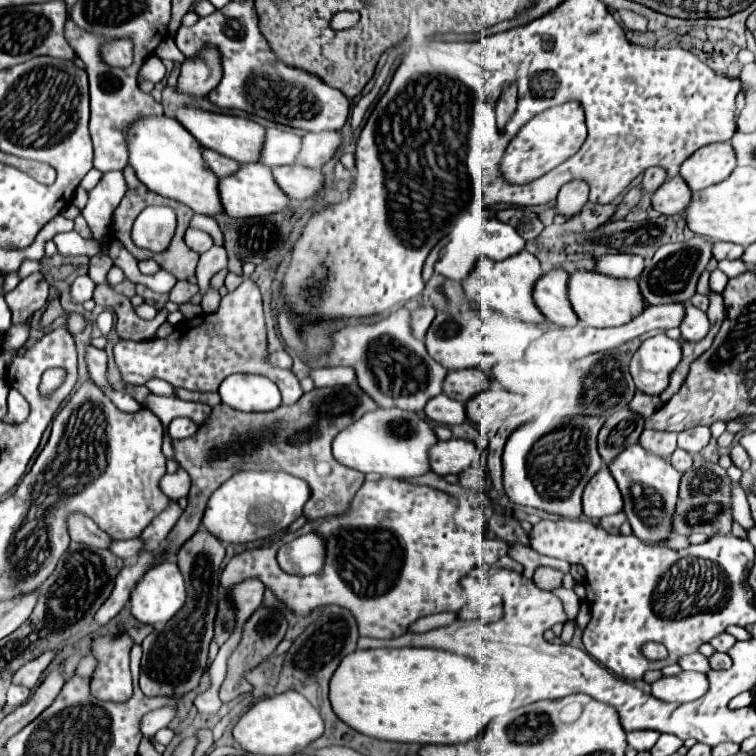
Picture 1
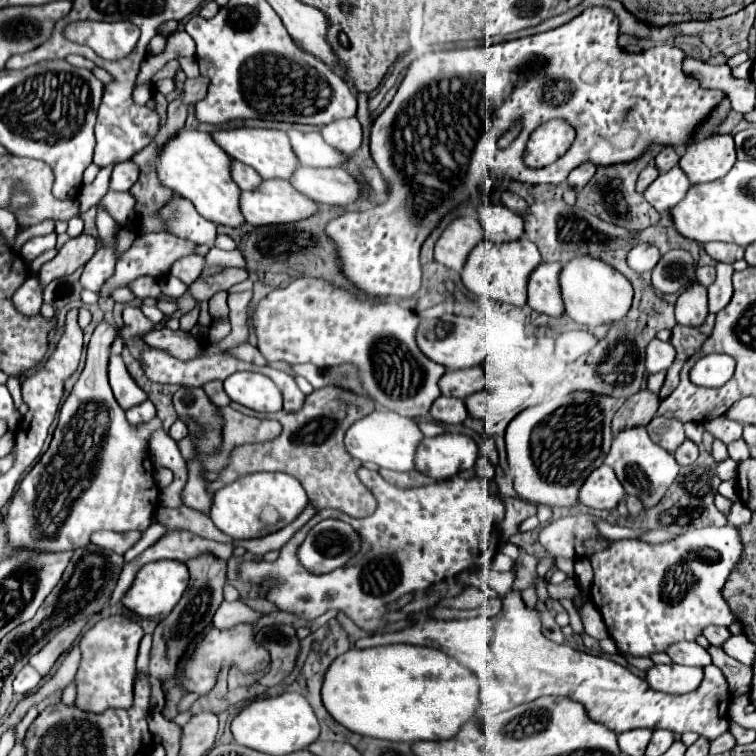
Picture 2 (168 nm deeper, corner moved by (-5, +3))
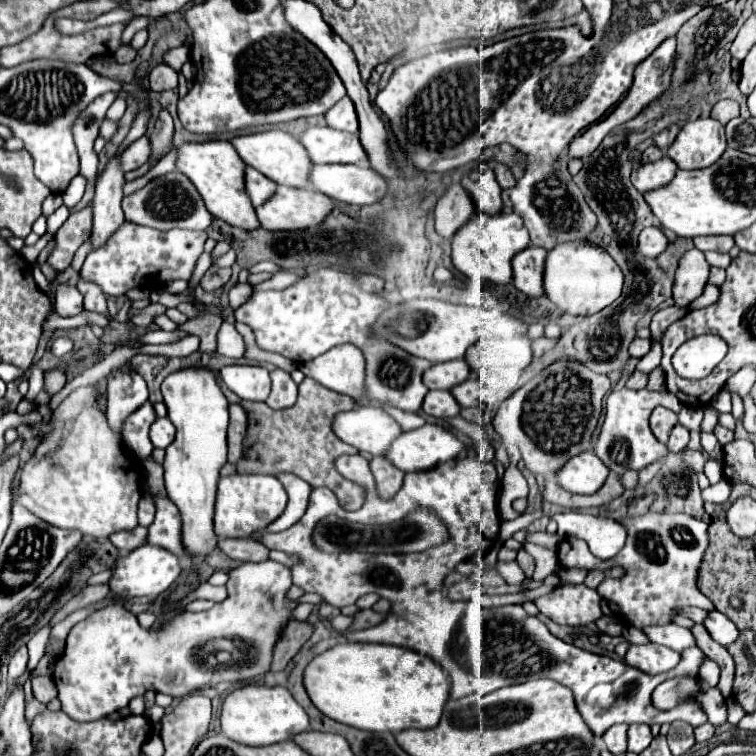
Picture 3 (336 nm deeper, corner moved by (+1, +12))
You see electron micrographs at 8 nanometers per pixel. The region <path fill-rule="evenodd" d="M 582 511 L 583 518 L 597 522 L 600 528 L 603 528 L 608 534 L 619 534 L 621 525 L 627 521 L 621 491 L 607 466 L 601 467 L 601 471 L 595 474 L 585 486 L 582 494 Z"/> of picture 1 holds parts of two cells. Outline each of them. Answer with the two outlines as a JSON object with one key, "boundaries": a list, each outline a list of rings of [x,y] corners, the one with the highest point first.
{"boundaries":[[[[607,466],[595,474],[582,494],[583,518],[598,522],[604,516],[624,511],[624,503],[615,478]]],[[[624,511],[619,512],[618,514],[612,514],[612,516],[604,516],[604,518],[600,518],[598,521],[598,525],[600,528],[603,528],[605,532],[608,534],[619,534],[621,525],[627,521],[626,515],[624,515]]]]}

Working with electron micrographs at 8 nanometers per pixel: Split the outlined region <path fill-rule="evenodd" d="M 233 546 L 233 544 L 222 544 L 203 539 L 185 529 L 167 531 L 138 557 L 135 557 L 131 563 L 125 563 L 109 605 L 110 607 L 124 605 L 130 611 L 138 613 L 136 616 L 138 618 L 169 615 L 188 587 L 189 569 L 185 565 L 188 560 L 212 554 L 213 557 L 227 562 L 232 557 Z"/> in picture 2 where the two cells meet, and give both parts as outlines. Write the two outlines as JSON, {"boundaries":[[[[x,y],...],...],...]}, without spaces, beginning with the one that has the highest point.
{"boundaries":[[[[185,529],[167,531],[165,535],[161,535],[160,539],[156,540],[156,542],[152,545],[149,545],[149,547],[147,547],[144,552],[140,553],[138,557],[135,557],[131,563],[125,563],[124,568],[122,568],[120,578],[118,578],[116,588],[114,588],[114,591],[111,595],[109,605],[110,607],[113,605],[117,605],[118,607],[118,605],[120,605],[121,599],[123,599],[128,589],[130,589],[132,586],[134,578],[136,578],[136,573],[138,573],[139,569],[147,563],[160,560],[176,560],[186,564],[188,560],[195,559],[207,554],[212,554],[213,557],[227,562],[227,560],[232,557],[233,546],[233,544],[222,544],[209,541],[208,539],[203,539],[203,537],[195,535],[191,531],[187,531]]],[[[160,560],[153,561],[143,565],[138,573],[130,589],[121,599],[120,607],[128,607],[130,611],[138,613],[136,617],[156,617],[156,615],[169,615],[172,609],[175,609],[177,601],[185,593],[189,583],[188,567],[176,560]]]]}

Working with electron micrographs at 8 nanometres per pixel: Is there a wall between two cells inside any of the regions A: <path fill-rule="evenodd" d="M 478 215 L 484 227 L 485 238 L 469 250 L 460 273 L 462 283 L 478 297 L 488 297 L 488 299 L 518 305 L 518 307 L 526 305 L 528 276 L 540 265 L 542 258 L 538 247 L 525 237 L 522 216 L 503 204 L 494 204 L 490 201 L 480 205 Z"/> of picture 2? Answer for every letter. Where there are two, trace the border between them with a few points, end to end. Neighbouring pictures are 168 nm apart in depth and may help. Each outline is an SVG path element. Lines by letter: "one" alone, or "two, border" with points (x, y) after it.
A: two, border (524, 236), (522, 235), (507, 242), (492, 242), (484, 238)

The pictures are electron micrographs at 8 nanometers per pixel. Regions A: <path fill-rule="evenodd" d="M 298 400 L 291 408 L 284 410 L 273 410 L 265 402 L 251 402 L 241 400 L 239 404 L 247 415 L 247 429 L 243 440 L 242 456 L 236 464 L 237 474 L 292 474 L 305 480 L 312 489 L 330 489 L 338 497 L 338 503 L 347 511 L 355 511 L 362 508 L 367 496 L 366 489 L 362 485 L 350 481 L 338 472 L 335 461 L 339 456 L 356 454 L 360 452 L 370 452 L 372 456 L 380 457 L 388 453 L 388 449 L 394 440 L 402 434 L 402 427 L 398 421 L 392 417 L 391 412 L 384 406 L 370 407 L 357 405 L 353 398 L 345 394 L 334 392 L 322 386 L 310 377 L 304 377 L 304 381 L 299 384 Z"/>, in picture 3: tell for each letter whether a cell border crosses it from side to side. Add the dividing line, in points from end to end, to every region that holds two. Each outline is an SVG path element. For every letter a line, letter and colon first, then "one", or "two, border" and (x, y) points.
A: two, border (357, 405), (349, 410), (341, 411), (332, 420), (333, 431), (343, 441), (357, 450)

